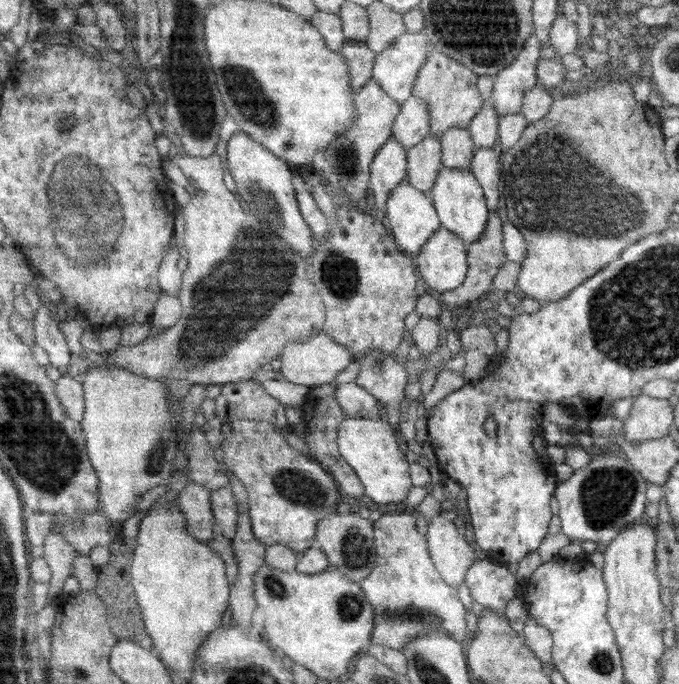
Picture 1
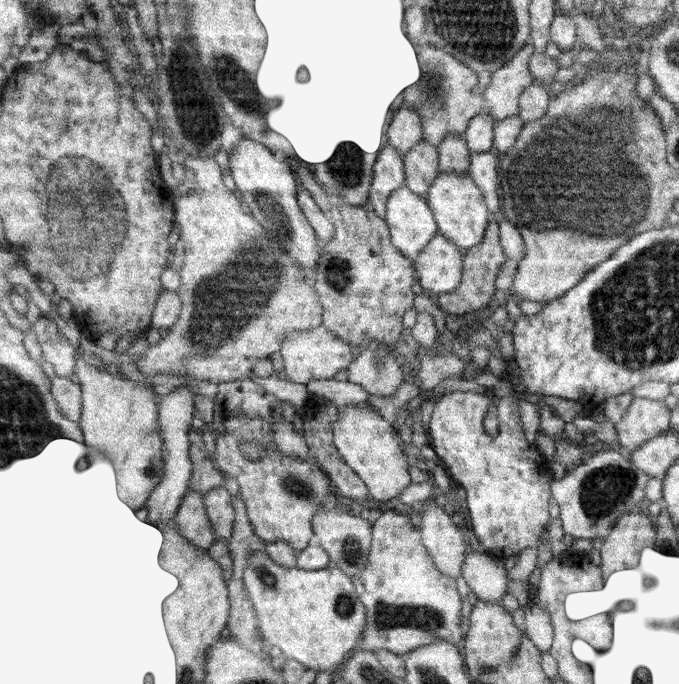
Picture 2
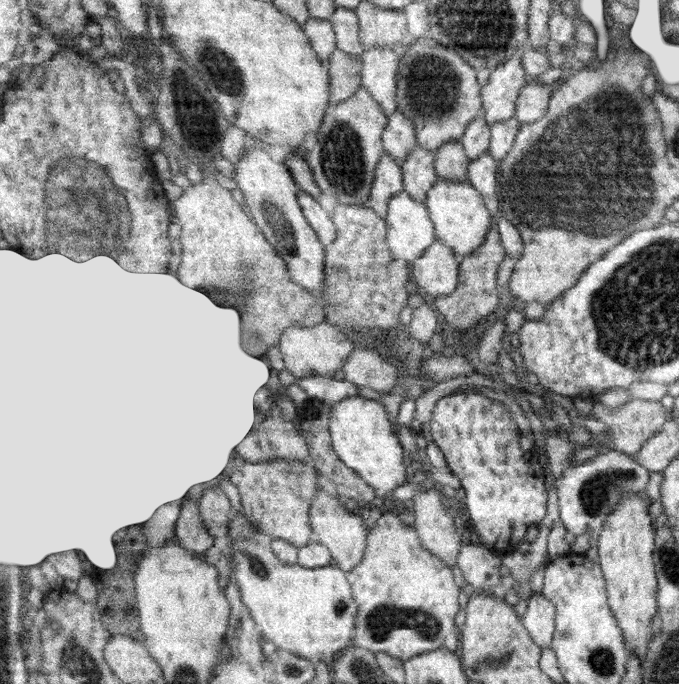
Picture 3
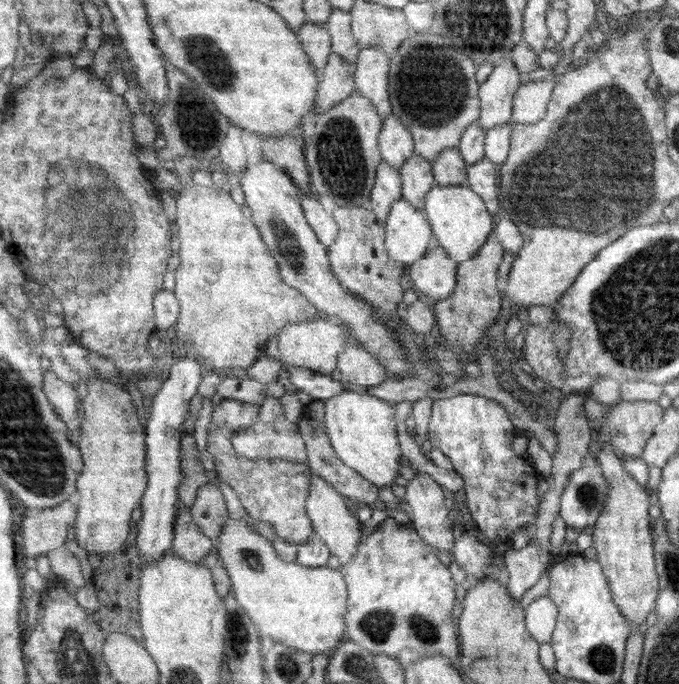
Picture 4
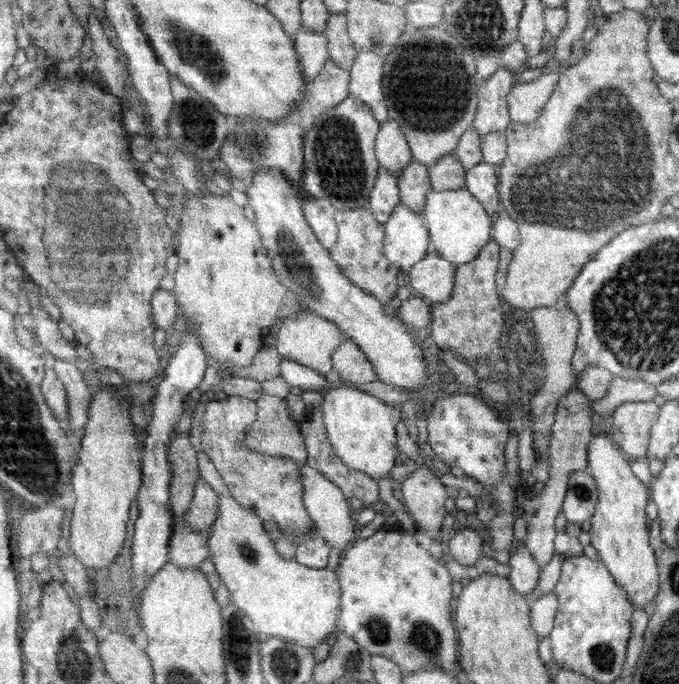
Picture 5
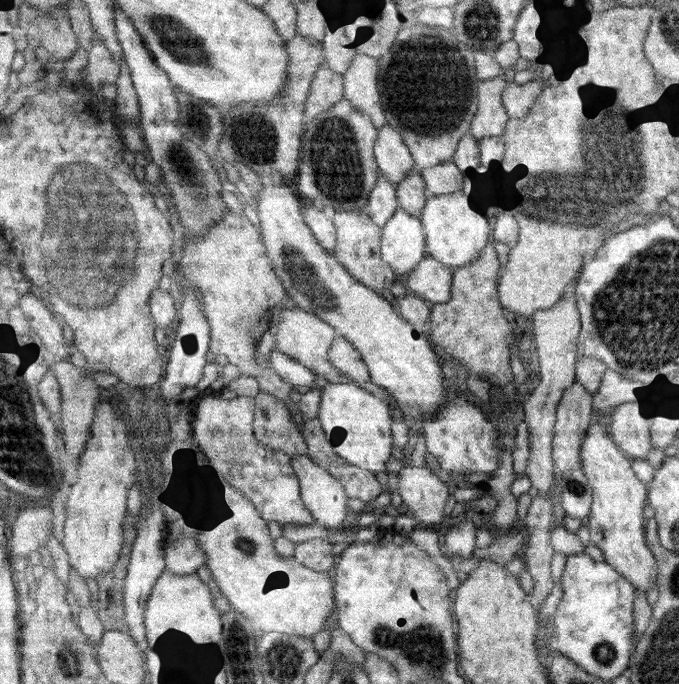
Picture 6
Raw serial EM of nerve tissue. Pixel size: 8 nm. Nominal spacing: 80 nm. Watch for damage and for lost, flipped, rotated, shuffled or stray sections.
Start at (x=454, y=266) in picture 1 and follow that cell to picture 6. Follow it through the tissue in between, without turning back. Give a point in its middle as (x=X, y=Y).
(x=432, y=280)

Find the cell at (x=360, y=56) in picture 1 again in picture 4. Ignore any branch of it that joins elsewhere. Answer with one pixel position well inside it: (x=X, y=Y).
(x=338, y=82)

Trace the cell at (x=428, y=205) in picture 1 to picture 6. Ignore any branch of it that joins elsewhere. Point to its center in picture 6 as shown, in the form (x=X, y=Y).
(x=404, y=245)

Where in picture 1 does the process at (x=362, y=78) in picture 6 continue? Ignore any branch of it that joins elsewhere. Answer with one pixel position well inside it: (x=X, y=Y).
(x=398, y=70)

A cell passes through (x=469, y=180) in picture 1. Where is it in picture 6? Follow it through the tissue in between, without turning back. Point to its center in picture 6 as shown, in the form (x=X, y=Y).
(x=458, y=231)

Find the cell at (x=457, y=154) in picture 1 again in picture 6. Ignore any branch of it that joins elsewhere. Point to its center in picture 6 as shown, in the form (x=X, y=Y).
(x=446, y=178)

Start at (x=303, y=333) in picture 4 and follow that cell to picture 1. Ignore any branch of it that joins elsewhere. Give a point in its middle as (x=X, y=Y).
(x=317, y=363)

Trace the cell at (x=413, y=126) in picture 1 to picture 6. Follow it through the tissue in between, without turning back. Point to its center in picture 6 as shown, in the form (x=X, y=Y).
(x=394, y=157)

